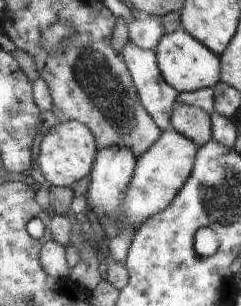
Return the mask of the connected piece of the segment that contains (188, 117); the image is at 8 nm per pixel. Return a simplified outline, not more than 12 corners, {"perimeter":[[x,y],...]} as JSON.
{"perimeter":[[176,104],[172,129],[199,148],[213,140],[210,115]]}

